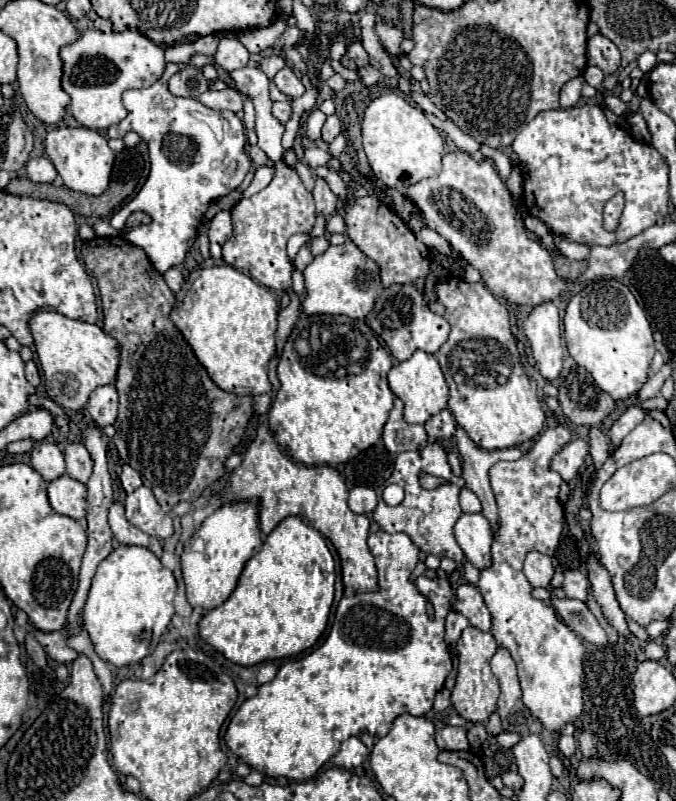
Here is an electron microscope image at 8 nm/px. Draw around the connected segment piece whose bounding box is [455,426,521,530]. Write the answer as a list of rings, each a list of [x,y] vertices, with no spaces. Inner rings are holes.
[[[457,426],[457,448],[461,454],[461,466],[463,466],[463,480],[465,484],[477,494],[477,498],[483,504],[481,514],[493,524],[493,530],[497,526],[497,506],[495,498],[489,486],[489,476],[487,470],[497,462],[497,460],[519,460],[521,450],[517,446],[505,448],[505,450],[493,450],[491,454],[487,450],[481,450],[473,444],[473,440]]]

